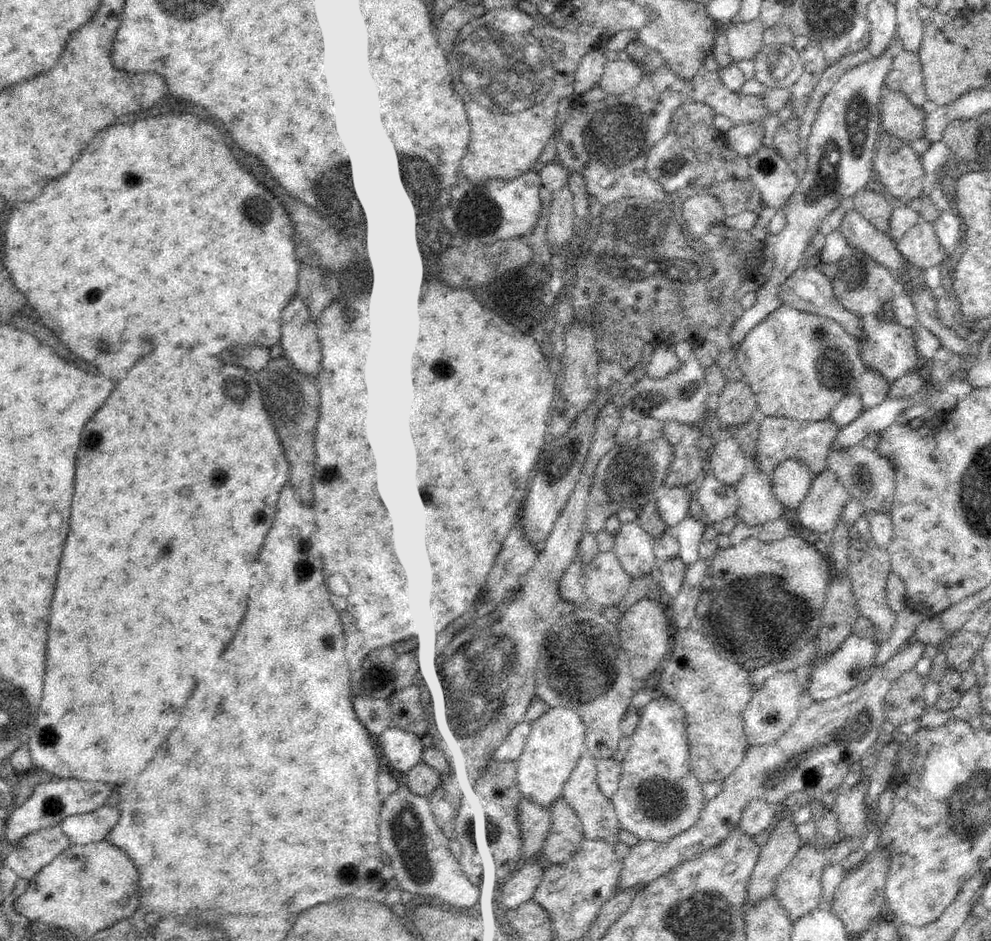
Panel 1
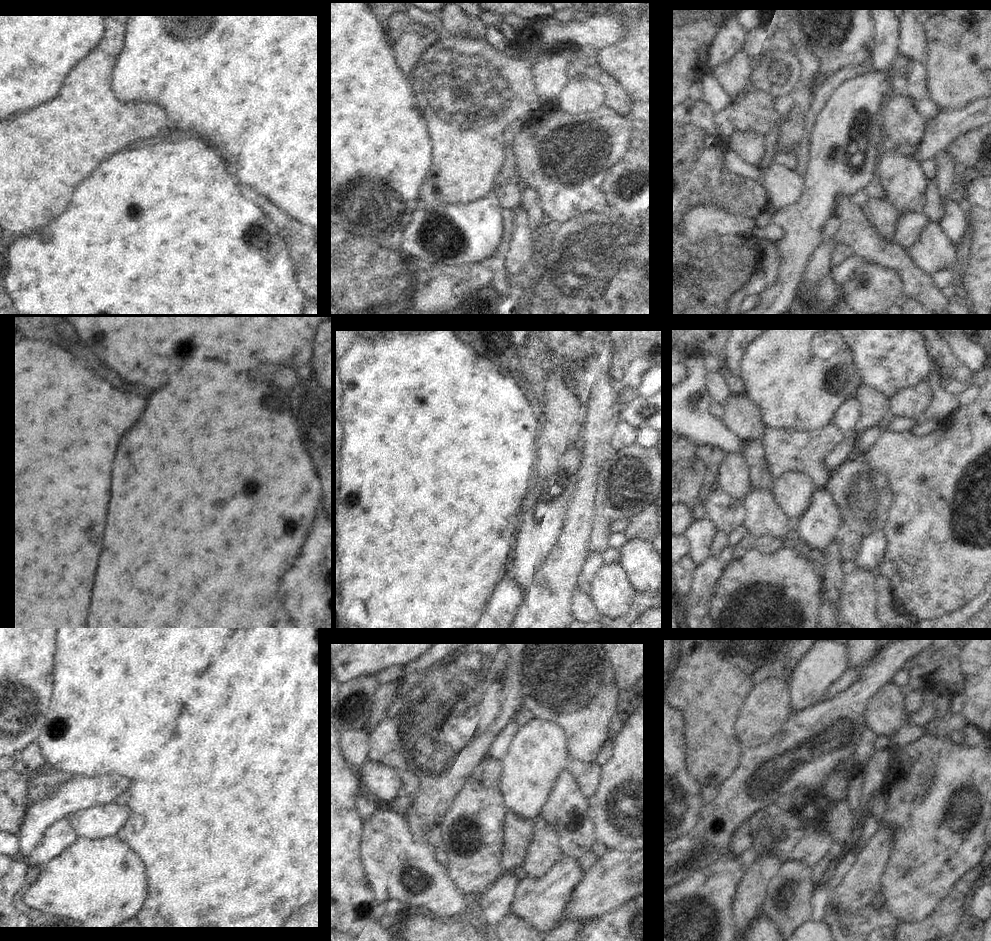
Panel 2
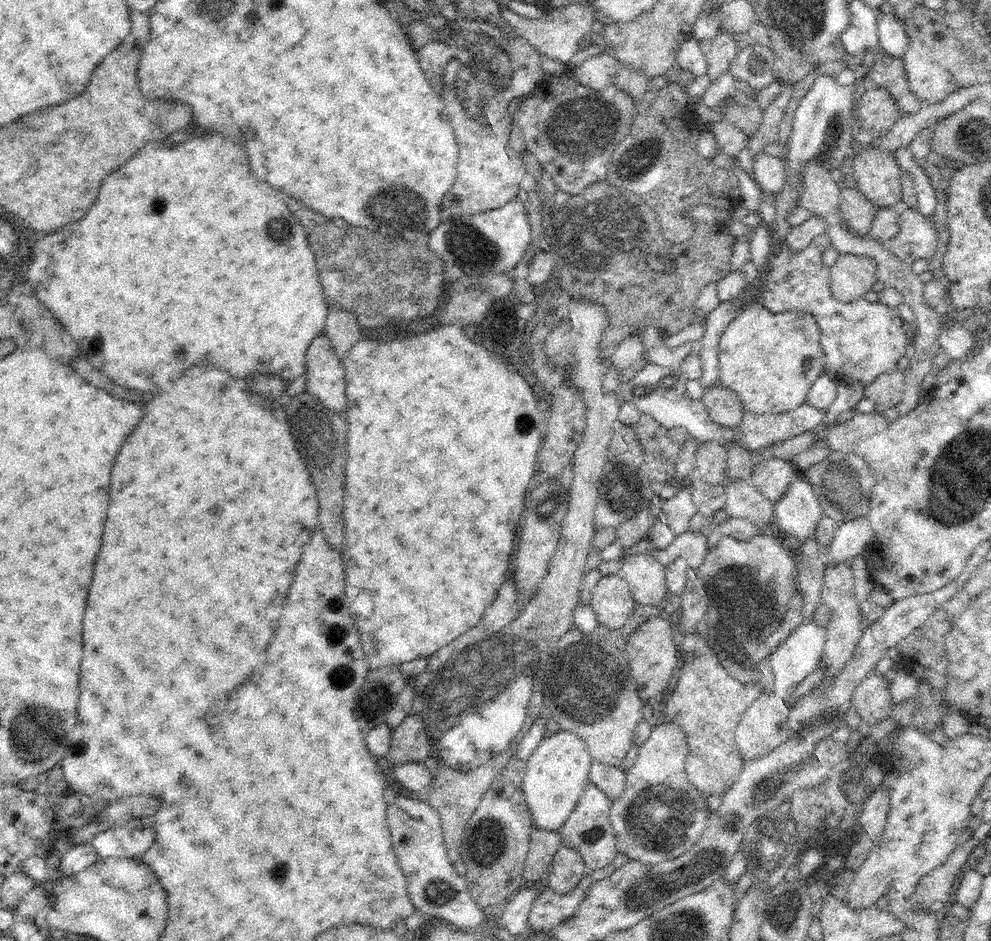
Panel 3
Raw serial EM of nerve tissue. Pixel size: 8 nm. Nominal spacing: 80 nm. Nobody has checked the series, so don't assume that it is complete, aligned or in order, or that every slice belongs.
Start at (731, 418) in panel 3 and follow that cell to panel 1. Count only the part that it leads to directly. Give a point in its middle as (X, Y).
(737, 406)

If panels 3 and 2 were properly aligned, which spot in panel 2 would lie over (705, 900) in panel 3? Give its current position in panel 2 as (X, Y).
(704, 887)

